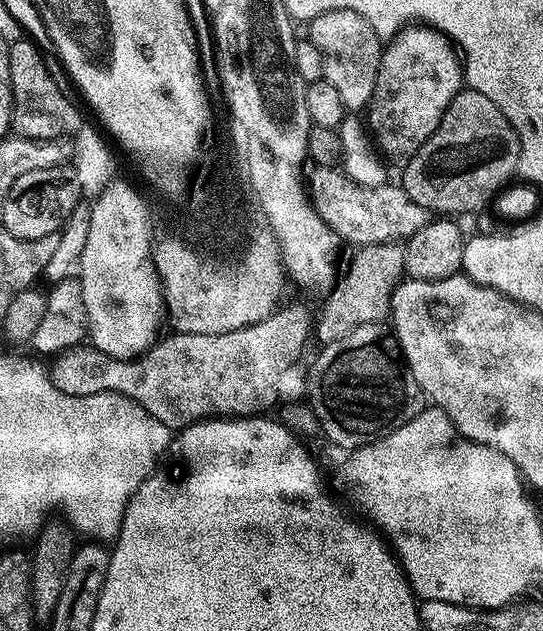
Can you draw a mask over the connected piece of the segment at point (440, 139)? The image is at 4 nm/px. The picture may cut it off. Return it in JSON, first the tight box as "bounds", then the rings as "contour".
{"bounds":[403,88,520,216],"contour":[[[464,88],[450,100],[450,108],[430,140],[403,166],[404,191],[418,204],[444,216],[472,214],[491,207],[497,195],[513,181],[520,168],[520,138],[490,96]]]}

